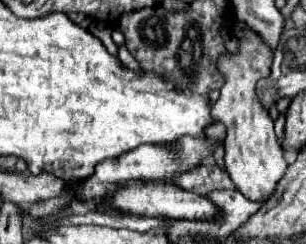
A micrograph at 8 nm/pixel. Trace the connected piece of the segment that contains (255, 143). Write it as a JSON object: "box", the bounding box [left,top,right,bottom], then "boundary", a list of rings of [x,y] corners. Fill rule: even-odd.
{"box":[211,30,287,202],"boundary":[[[247,30],[247,36],[241,42],[241,52],[223,54],[219,58],[219,70],[225,76],[225,84],[221,88],[219,100],[211,106],[213,120],[227,126],[225,168],[235,188],[253,202],[269,200],[287,170],[283,148],[273,132],[273,120],[269,118],[269,112],[259,104],[255,94],[255,84],[259,78],[265,78],[269,74],[271,60],[273,52],[259,40],[255,32]]]}

